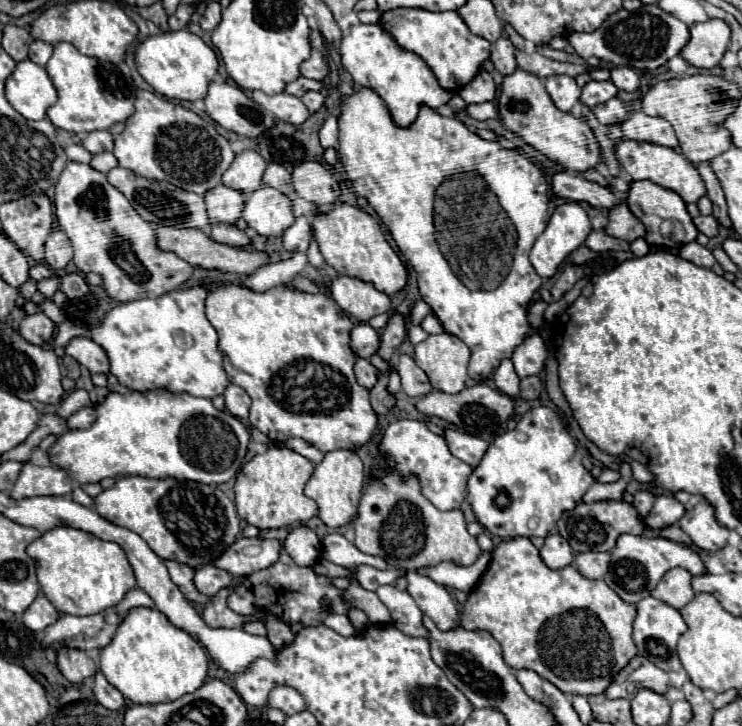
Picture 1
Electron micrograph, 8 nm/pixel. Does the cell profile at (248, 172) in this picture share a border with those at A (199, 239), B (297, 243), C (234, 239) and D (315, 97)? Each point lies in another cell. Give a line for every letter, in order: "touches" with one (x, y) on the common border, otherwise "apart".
A: apart
B: apart
C: apart
D: apart

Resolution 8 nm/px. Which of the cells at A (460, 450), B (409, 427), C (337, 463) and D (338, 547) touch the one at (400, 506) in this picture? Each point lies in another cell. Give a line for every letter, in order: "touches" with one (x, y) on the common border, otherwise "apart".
A: apart
B: touches (419, 488)
C: touches (360, 501)
D: touches (371, 553)

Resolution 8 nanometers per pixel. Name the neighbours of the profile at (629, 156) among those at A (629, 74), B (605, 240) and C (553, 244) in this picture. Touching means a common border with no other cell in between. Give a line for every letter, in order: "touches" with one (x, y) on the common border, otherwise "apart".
A: apart
B: apart
C: apart

